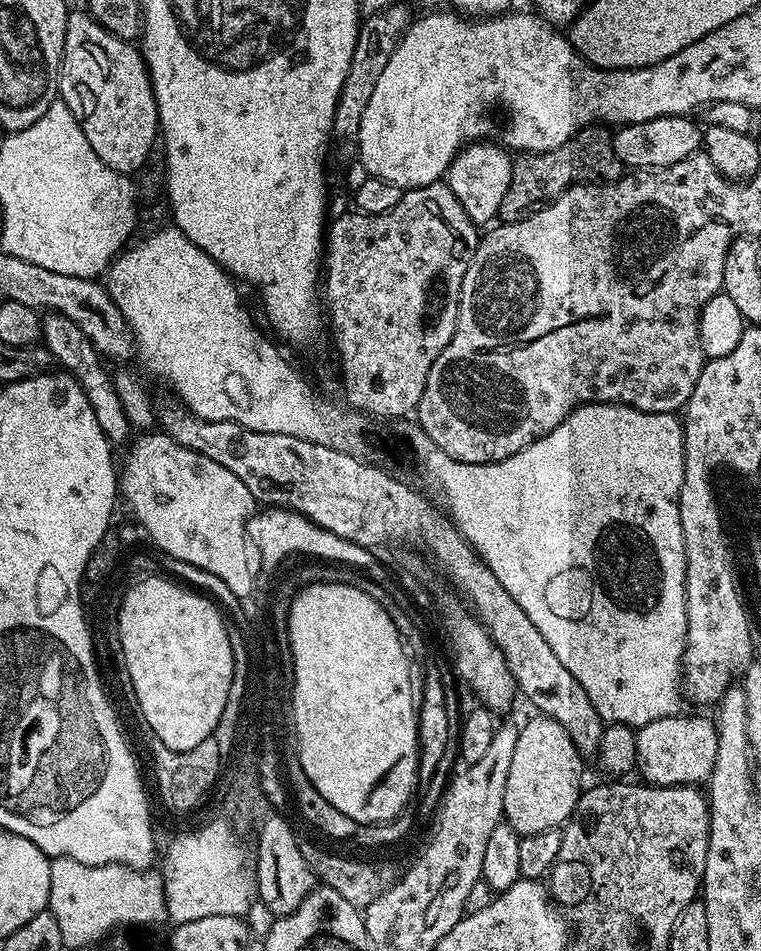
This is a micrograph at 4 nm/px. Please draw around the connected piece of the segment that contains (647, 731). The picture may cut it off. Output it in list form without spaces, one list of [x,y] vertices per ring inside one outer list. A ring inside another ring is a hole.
[[[673,714],[660,718],[649,724],[639,725],[636,735],[635,771],[640,772],[639,779],[643,783],[670,786],[671,784],[689,784],[699,781],[699,776],[708,778],[715,766],[718,751],[718,734],[715,723],[704,716],[680,716]]]

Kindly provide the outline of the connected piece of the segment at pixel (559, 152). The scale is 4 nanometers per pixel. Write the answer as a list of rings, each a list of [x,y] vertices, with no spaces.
[[[604,130],[578,132],[568,143],[558,146],[554,151],[532,154],[524,159],[528,160],[517,163],[512,169],[510,190],[506,190],[506,198],[502,198],[500,207],[501,221],[524,219],[529,212],[537,212],[544,205],[557,200],[560,193],[571,185],[612,184],[626,172],[624,165],[614,154],[611,135]]]

